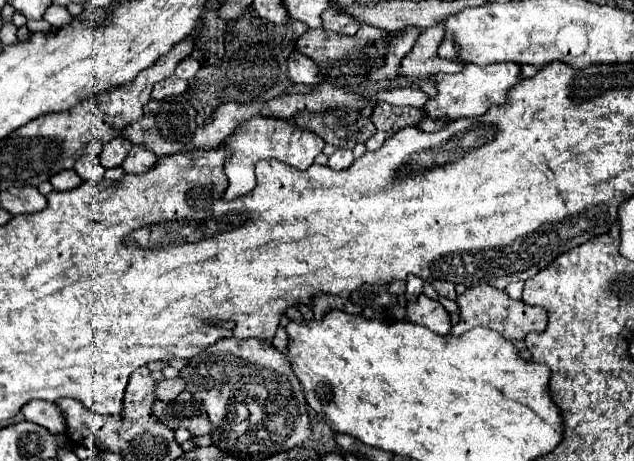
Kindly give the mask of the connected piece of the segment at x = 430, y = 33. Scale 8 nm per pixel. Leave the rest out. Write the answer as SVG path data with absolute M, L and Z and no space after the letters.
M436 23L430 29L424 29L416 39L412 51L404 57L400 65L400 77L410 77L414 83L418 79L430 79L434 71L460 71L462 63L440 59L436 49L444 39L444 25Z

